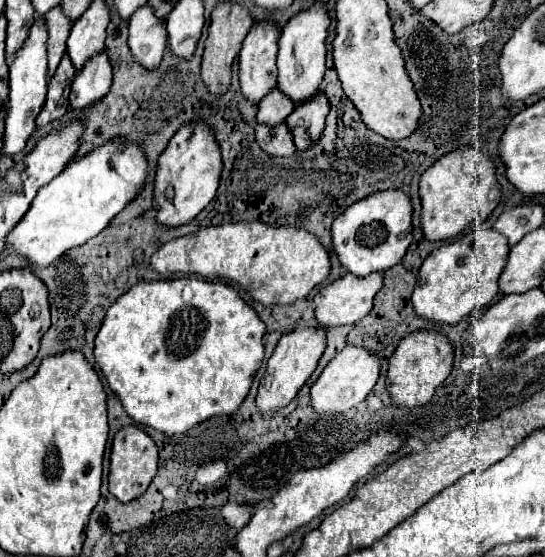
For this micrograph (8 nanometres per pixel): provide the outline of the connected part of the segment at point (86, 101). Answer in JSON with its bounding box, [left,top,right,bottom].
[69,49,113,109]

